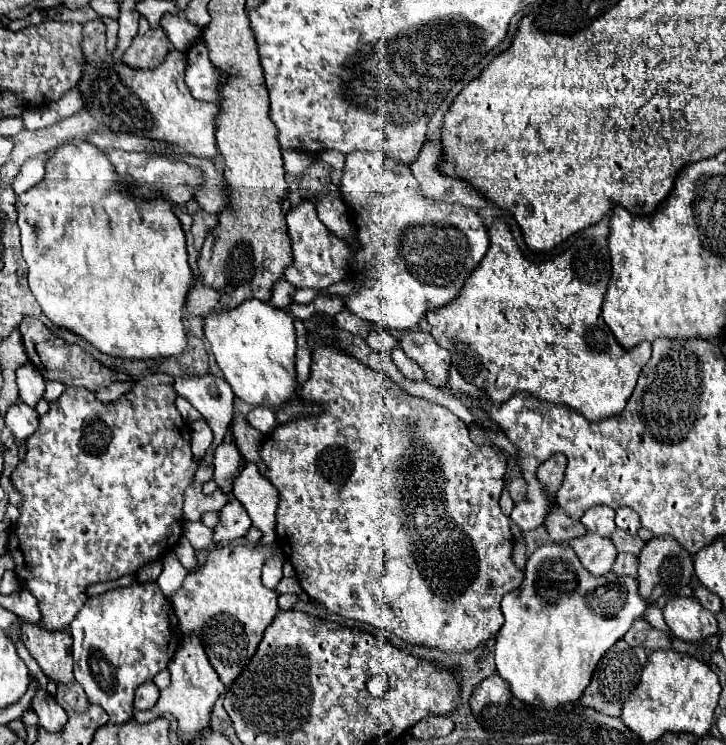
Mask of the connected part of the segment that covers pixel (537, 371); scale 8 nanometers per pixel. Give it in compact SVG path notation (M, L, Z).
M500 218L494 220L488 232L490 250L480 266L464 280L458 298L426 314L426 320L432 326L430 334L450 352L452 366L466 382L486 390L496 404L526 390L540 400L572 406L588 420L604 420L624 410L640 370L650 360L650 342L636 344L632 350L622 350L600 316L610 276L608 244L606 248L600 248L592 240L570 236L554 254L534 262L524 258L512 230Z

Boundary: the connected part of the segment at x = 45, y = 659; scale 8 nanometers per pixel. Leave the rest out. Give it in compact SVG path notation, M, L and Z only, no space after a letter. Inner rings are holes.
M20 620L22 642L36 658L48 678L58 684L74 682L72 674L72 634L68 630L48 632L40 624Z

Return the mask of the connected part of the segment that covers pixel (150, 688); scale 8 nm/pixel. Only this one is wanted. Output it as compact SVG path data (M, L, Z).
M146 682L142 684L138 690L136 690L136 696L134 696L134 708L136 710L150 710L154 708L154 704L158 702L160 698L160 690L154 682Z

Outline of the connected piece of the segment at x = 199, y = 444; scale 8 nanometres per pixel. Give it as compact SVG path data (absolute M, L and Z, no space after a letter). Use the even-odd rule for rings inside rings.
M204 418L192 422L192 452L194 452L196 460L204 458L210 444L212 444L212 430L210 430L208 422Z

